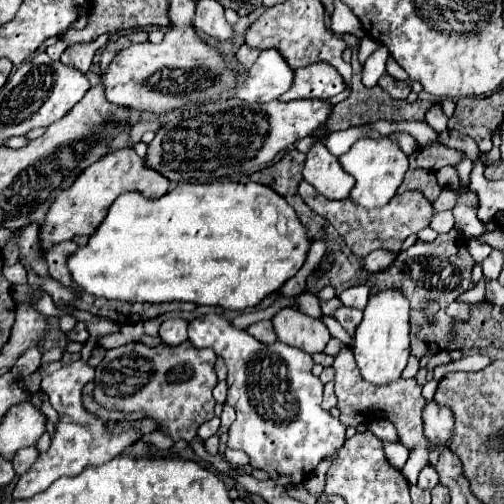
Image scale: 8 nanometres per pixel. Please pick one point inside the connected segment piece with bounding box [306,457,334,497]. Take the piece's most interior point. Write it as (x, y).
(315, 483)

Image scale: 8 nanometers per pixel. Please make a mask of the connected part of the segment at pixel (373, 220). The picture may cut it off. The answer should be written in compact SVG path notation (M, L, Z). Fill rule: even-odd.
M306 181L300 183L298 195L304 199L304 203L312 211L322 215L326 221L330 221L338 229L338 233L342 235L342 239L346 241L350 251L358 257L366 257L374 249L388 249L392 253L400 253L402 241L408 235L414 235L414 233L422 231L424 227L428 227L428 223L434 215L432 203L426 201L426 197L422 197L422 193L418 193L418 191L406 191L402 195L394 195L394 199L390 199L390 203L380 209L362 209L348 199L330 201L326 197L322 197L320 193L316 193L316 189L310 187Z

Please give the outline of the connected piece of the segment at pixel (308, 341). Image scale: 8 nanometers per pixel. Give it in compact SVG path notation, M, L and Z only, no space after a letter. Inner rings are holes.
M282 309L272 319L272 323L278 335L278 341L290 347L298 347L310 355L320 353L330 341L330 333L326 325L318 319L304 315L298 309Z

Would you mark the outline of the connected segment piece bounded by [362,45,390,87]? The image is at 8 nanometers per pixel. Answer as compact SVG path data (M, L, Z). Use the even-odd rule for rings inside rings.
M380 45L364 63L364 71L362 71L362 83L364 87L374 87L376 81L384 75L384 63L390 57L388 49L384 45Z

